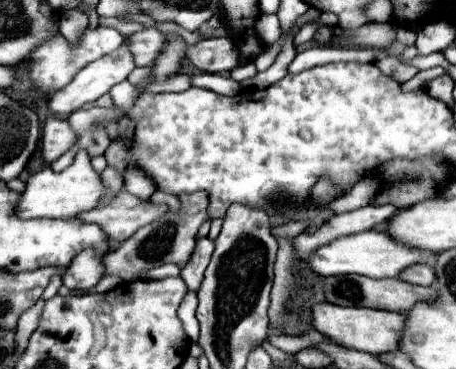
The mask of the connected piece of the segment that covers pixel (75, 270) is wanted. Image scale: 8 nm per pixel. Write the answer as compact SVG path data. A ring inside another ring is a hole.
M84 250L78 256L74 256L74 262L64 270L62 284L70 290L74 288L92 288L102 278L102 258L104 254L98 254L98 250Z

